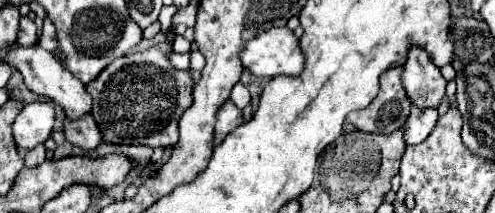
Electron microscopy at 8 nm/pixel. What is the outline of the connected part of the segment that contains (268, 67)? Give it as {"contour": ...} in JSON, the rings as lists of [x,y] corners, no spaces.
{"contour":[[[270,28],[240,52],[244,68],[262,78],[274,76],[296,76],[304,68],[304,54],[300,50],[300,40],[290,28]]]}

